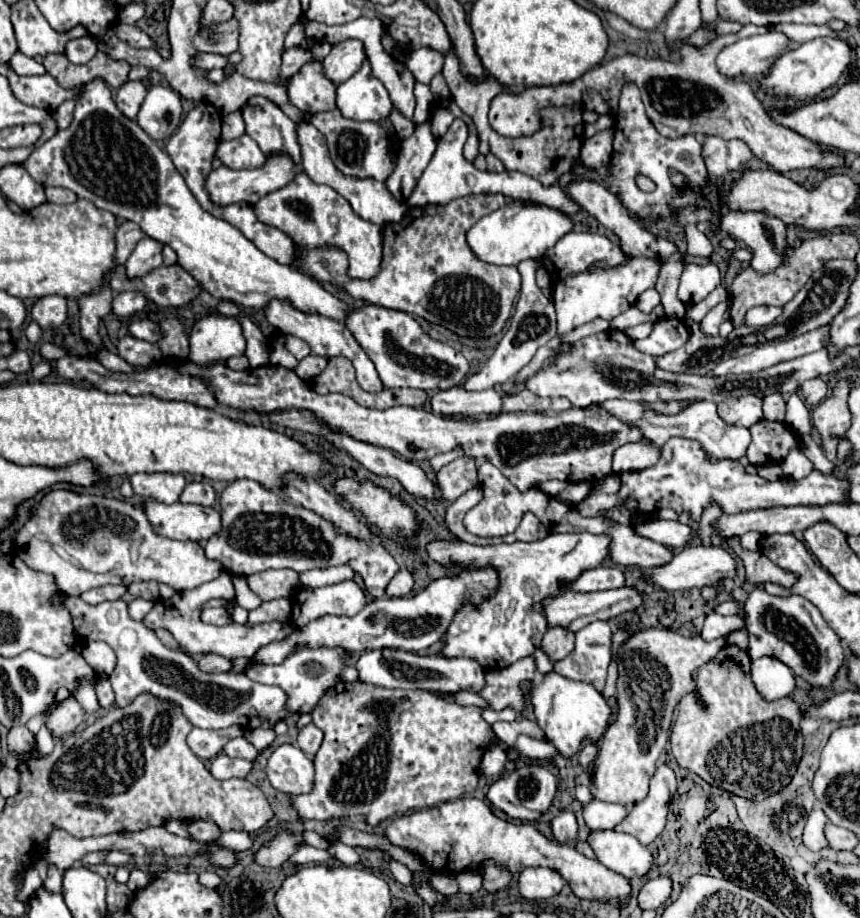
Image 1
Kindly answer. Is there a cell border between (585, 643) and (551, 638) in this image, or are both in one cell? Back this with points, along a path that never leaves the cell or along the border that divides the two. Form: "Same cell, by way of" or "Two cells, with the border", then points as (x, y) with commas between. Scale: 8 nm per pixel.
Two cells, with the border (554, 662), (556, 662), (557, 660), (564, 659), (566, 655), (569, 655), (569, 652), (573, 651), (575, 645), (575, 632)

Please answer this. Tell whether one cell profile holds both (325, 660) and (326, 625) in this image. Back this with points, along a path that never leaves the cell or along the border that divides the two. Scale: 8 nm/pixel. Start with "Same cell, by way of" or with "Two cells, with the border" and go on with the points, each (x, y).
Two cells, with the border (286, 659), (290, 655), (295, 654), (296, 651), (305, 649), (328, 648), (332, 650), (333, 648), (341, 648), (341, 650), (346, 650), (348, 653)

